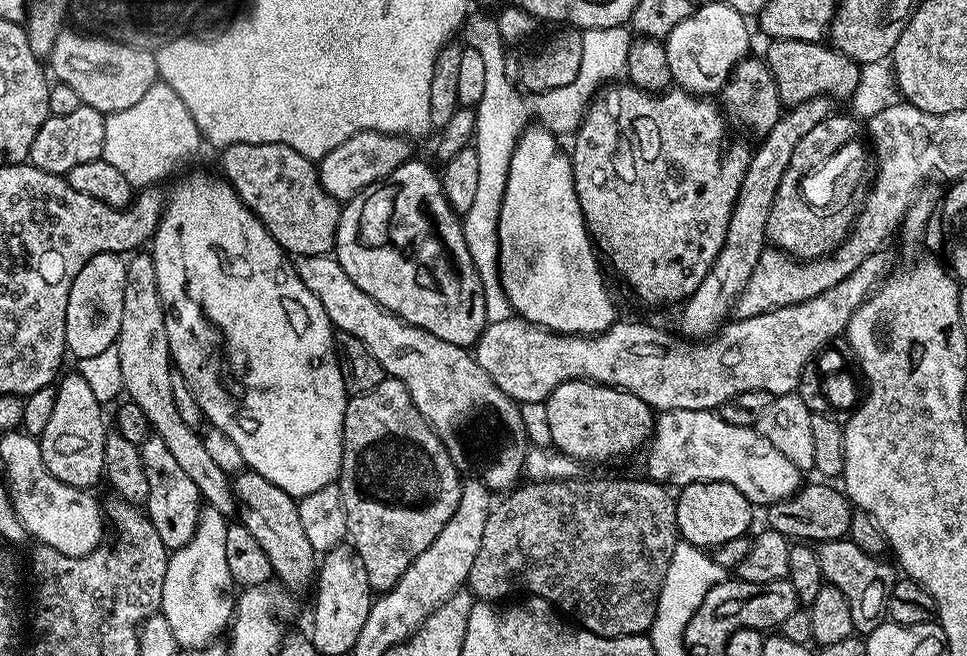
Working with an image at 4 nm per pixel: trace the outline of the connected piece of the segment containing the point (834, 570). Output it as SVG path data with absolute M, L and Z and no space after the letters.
M847 538L825 540L816 548L816 553L825 581L842 590L842 594L846 594L846 602L850 602L850 616L854 618L856 632L867 634L875 630L879 624L885 623L888 599L898 579L897 569L891 563L888 565L886 561L880 560L884 558L867 552L862 546Z

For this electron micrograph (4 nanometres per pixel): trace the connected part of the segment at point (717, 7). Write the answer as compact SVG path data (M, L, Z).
M726 2L693 7L690 18L678 22L663 41L673 81L693 94L719 93L736 69L736 63L749 55L748 24L745 16Z

